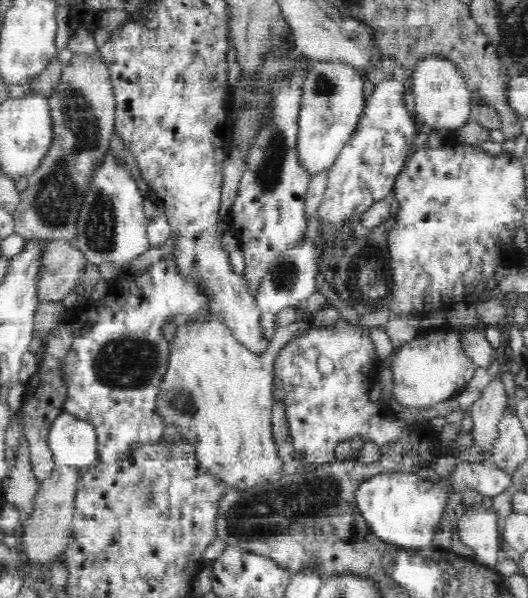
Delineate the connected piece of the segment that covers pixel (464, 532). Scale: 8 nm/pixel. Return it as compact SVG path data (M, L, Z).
M481 503L467 505L456 525L458 538L472 548L478 564L494 569L500 549L496 514L486 509Z

